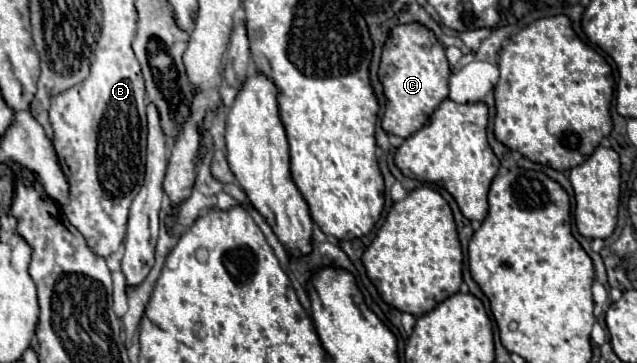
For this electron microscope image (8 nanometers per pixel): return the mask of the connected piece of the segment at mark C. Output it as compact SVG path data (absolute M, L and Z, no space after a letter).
M421 23L395 27L383 47L379 67L379 79L387 97L385 115L381 119L383 129L399 137L409 137L419 127L423 127L429 115L437 109L437 105L447 99L449 75L451 69L445 57L445 47L439 43L431 29Z

